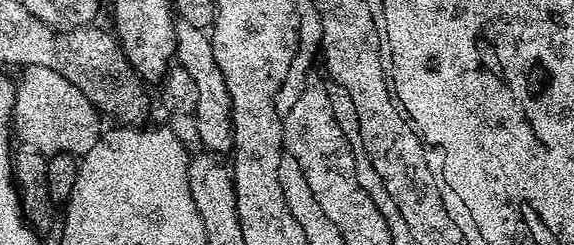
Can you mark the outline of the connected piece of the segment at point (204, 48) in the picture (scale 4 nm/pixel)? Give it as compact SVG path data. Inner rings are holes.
M176 17L174 21L176 30L174 59L196 81L197 108L194 109L191 118L195 121L195 132L202 145L200 147L206 153L223 156L223 153L230 153L234 147L232 100L229 98L229 90L225 85L225 76L222 75L221 68L215 60L210 37L205 36L200 27L189 24L189 20Z

